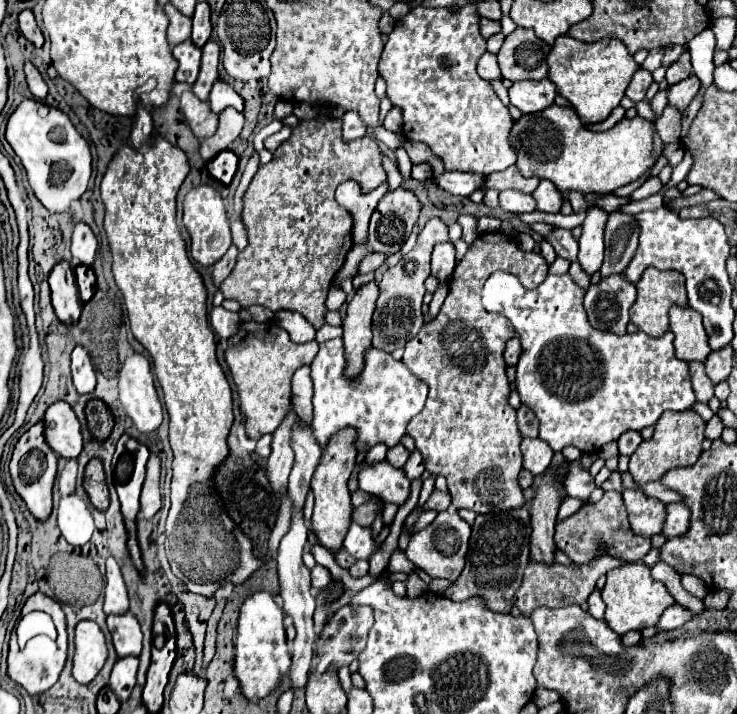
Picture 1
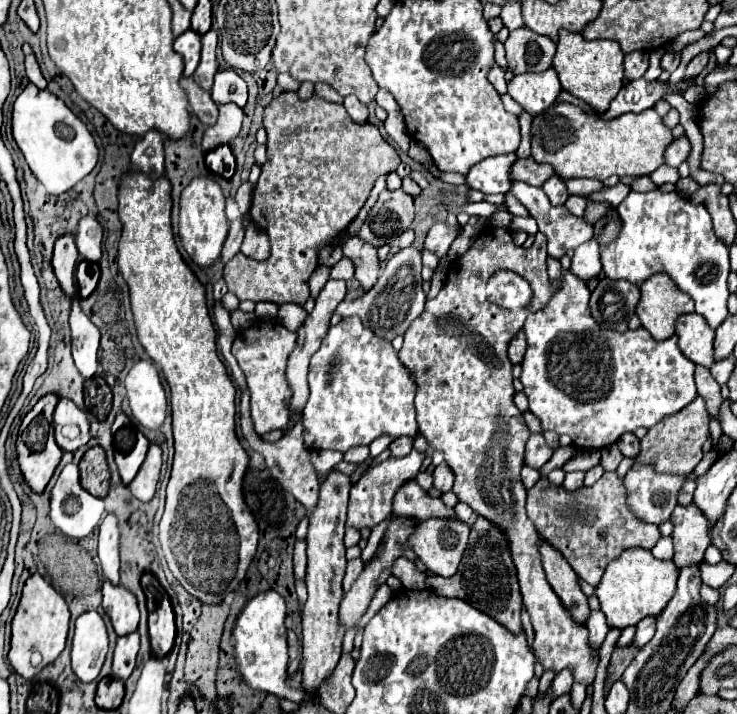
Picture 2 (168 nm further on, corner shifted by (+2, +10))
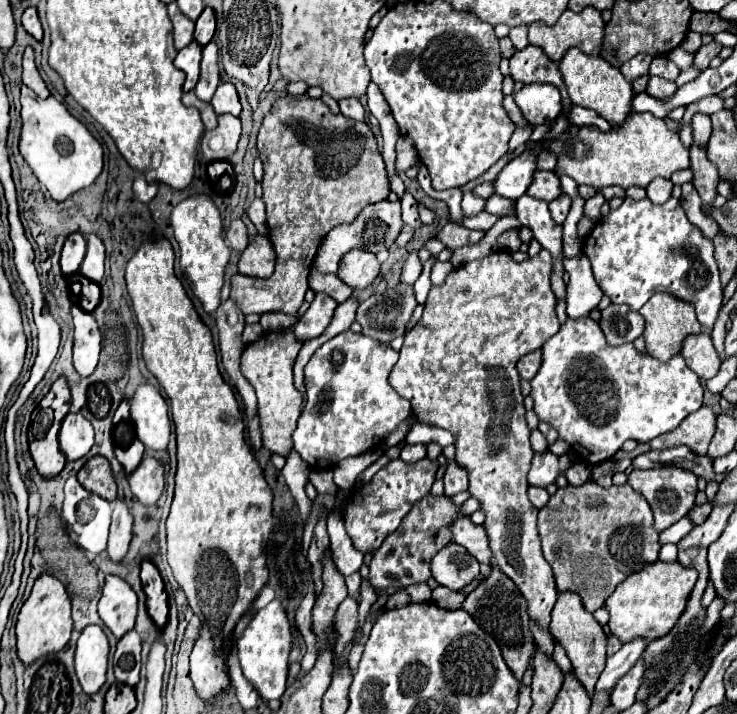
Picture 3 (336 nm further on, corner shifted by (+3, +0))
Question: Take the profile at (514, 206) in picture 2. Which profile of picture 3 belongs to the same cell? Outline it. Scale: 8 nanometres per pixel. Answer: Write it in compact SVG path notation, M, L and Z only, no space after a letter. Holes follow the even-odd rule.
M491 196L487 200L487 212L497 216L515 216L515 202L501 196Z

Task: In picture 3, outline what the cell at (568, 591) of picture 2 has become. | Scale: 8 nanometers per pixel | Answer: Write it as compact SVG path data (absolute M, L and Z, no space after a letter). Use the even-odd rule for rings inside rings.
M559 592L559 598L555 602L555 608L551 612L551 632L557 636L557 642L563 644L567 650L567 656L575 668L575 676L581 680L590 698L594 696L595 684L599 674L605 668L605 646L607 636L601 628L601 624L593 618L591 612L587 612L581 604L581 598L575 596L575 592Z

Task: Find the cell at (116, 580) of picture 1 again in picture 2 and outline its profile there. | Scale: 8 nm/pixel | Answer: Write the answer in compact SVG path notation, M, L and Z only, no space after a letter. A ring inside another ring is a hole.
M108 514L104 518L104 522L100 524L100 542L98 542L98 558L102 562L104 568L104 576L106 580L110 580L112 584L118 584L120 574L120 556L118 556L118 540L120 540L120 530L118 530L118 518L114 514Z

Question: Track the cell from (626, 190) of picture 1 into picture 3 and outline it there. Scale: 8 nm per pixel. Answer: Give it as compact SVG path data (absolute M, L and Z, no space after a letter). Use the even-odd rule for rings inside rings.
M597 192L592 198L585 202L584 216L593 222L597 222L600 217L600 209L606 199L604 196Z

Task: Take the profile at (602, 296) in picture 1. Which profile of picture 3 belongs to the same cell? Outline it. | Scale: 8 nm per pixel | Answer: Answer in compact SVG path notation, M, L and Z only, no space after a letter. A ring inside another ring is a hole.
M609 304L601 310L599 326L611 346L633 342L643 334L645 322L643 316L631 310L627 304Z

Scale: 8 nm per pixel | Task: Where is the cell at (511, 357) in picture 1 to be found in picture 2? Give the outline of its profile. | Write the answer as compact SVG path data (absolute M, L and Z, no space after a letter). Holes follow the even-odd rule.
M520 332L512 342L510 342L510 348L508 348L508 356L514 364L522 364L522 358L526 354L526 336Z

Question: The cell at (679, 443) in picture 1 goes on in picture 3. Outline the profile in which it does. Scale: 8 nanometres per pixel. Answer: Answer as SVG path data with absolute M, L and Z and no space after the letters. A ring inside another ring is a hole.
M701 406L681 428L675 428L673 432L661 434L649 442L653 450L667 450L675 446L689 446L691 452L697 456L707 454L707 446L715 432L715 412L709 406Z

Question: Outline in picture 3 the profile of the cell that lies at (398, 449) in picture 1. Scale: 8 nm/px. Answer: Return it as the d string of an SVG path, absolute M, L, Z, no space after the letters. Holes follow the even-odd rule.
M403 444L403 448L401 448L401 460L403 462L409 462L409 464L425 458L425 454L427 454L427 448L425 446L419 446L419 444L415 444L415 446Z

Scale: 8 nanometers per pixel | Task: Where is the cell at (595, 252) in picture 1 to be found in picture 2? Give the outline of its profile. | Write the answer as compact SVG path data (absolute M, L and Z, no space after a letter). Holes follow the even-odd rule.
M596 240L584 242L582 246L578 246L574 250L570 272L574 272L574 276L584 280L584 282L588 282L590 278L596 278L602 272L600 252L598 252L598 242Z

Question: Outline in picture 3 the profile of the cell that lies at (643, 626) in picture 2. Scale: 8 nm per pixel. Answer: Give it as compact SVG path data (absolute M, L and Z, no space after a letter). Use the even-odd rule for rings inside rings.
M633 638L631 642L623 644L623 648L619 652L615 652L613 656L607 658L607 666L603 670L603 674L599 676L597 680L597 686L595 690L603 690L603 688L613 688L621 676L625 676L633 666L635 662L639 660L639 656L643 654L647 646L647 640L643 638Z

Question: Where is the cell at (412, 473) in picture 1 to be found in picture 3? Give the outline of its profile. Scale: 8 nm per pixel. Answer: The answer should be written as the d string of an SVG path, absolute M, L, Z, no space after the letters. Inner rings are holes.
M427 458L415 462L415 464L405 464L403 460L391 460L385 468L381 468L369 484L353 490L349 502L343 508L343 520L345 520L345 530L353 542L353 546L359 552L375 552L381 542L397 530L405 514L411 510L411 506L421 500L425 494L429 494L431 484L435 482L435 472L437 472L437 462L431 462Z

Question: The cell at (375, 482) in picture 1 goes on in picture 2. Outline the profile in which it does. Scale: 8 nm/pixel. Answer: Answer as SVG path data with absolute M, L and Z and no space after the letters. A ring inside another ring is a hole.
M414 480L406 482L394 496L394 514L418 520L428 518L458 518L454 508L448 508L440 498L432 498Z

